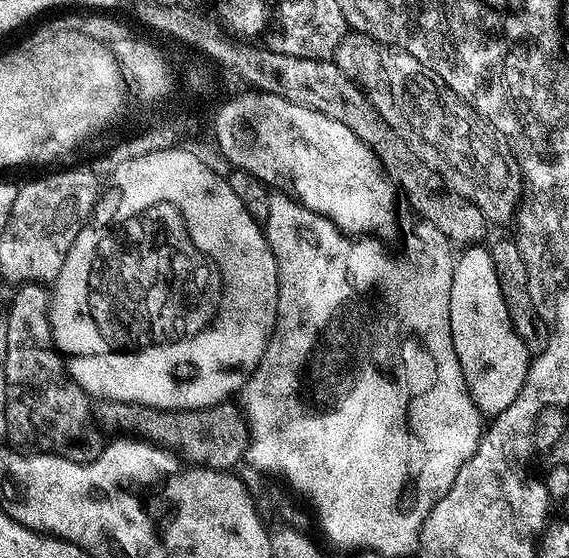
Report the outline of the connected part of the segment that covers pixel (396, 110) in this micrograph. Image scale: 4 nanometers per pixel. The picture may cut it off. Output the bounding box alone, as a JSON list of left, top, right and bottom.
[334,34,526,225]

